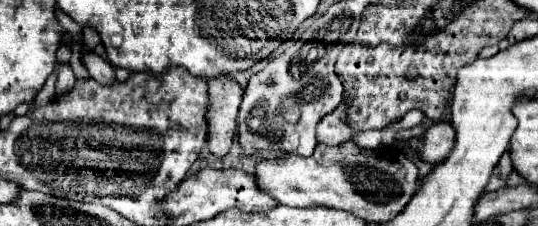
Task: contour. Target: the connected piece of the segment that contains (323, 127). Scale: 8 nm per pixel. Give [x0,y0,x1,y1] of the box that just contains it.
[316,98,360,146]

